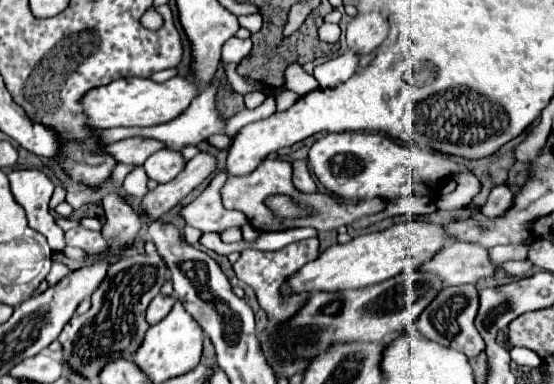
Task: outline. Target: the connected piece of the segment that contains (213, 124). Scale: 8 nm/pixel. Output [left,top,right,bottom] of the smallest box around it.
[97,78,275,150]

